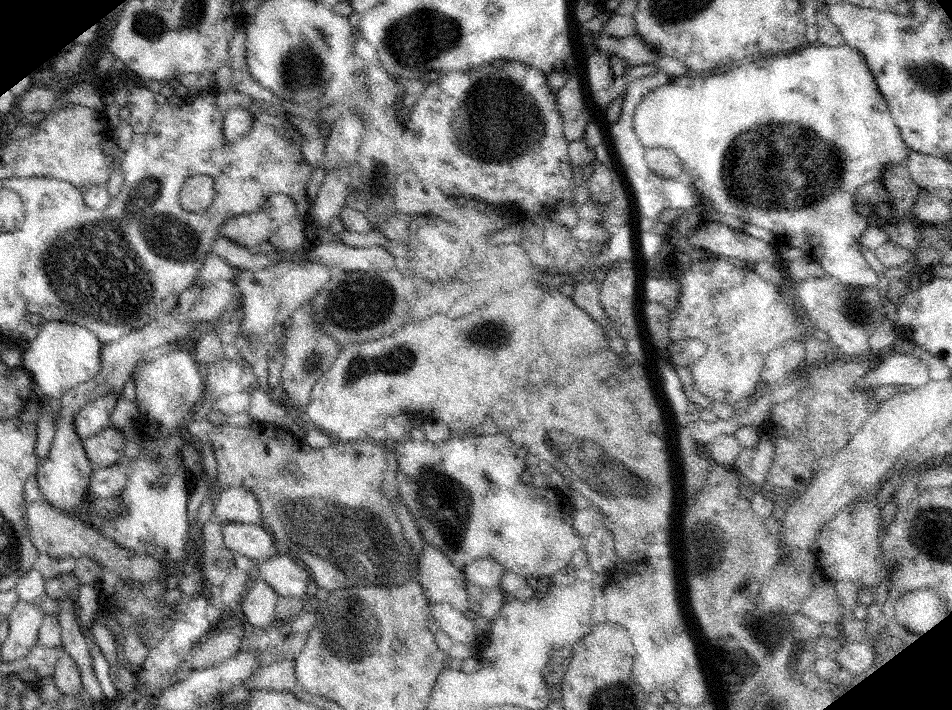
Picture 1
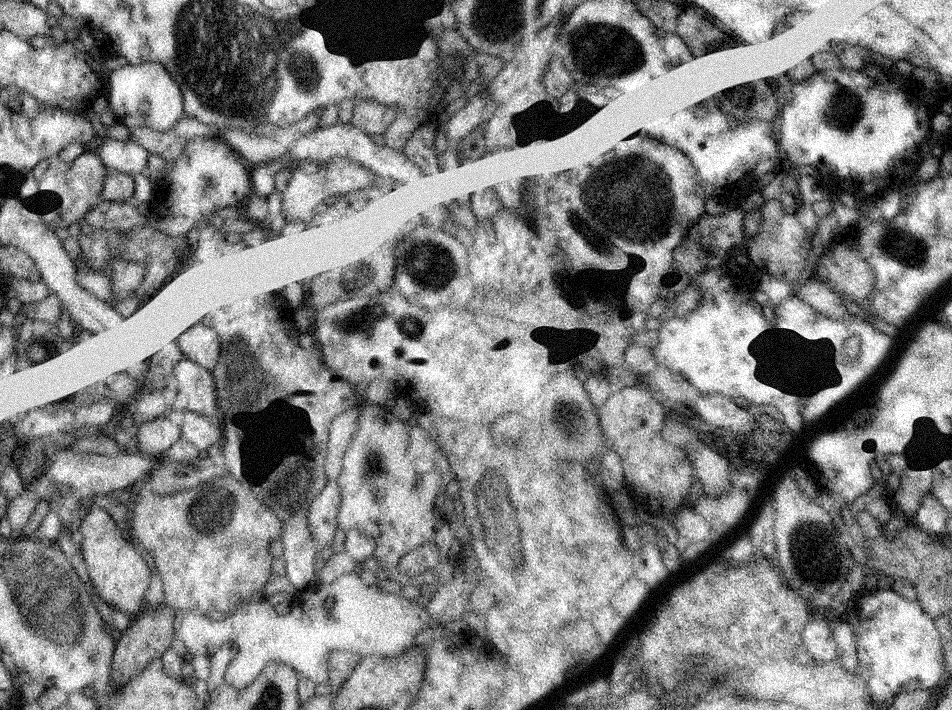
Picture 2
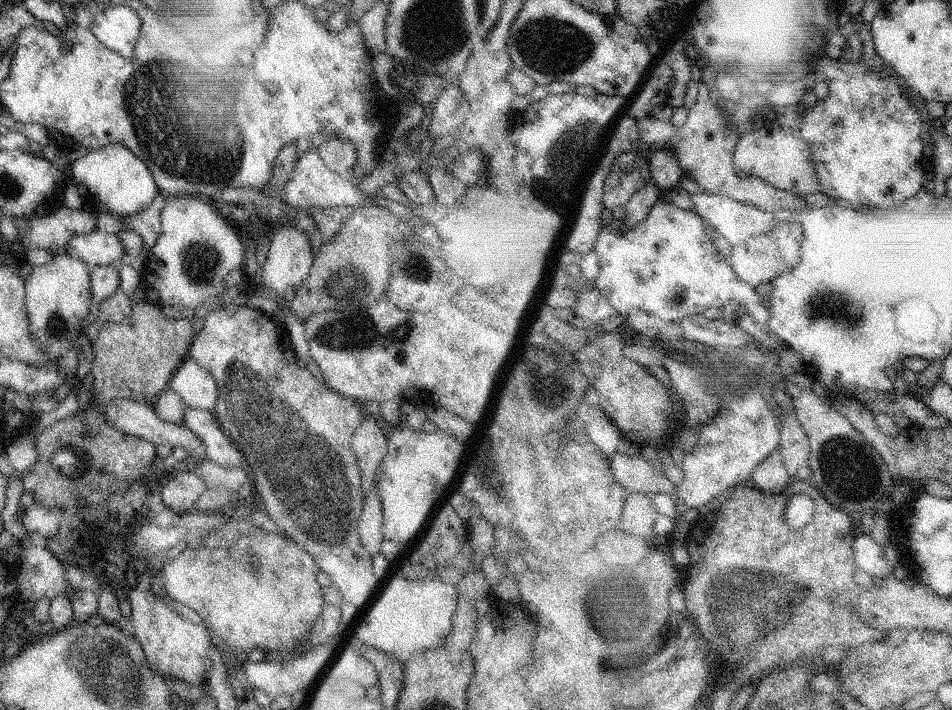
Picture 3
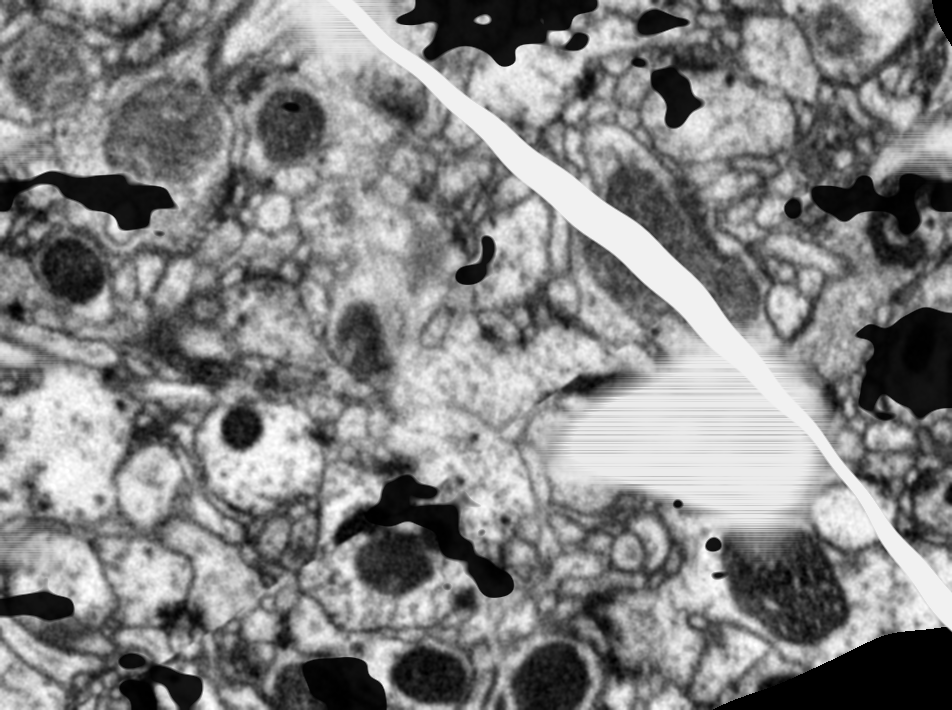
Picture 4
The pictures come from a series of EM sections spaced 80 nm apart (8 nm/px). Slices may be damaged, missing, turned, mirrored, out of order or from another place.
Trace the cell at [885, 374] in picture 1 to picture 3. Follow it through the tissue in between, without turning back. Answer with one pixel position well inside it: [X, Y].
[869, 555]

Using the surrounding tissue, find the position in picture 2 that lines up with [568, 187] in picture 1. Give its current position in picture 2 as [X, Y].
[651, 295]

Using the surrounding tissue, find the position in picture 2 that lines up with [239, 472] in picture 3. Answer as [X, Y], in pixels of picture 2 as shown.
[219, 429]

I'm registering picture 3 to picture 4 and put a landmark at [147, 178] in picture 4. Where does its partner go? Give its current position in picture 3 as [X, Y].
[771, 556]

